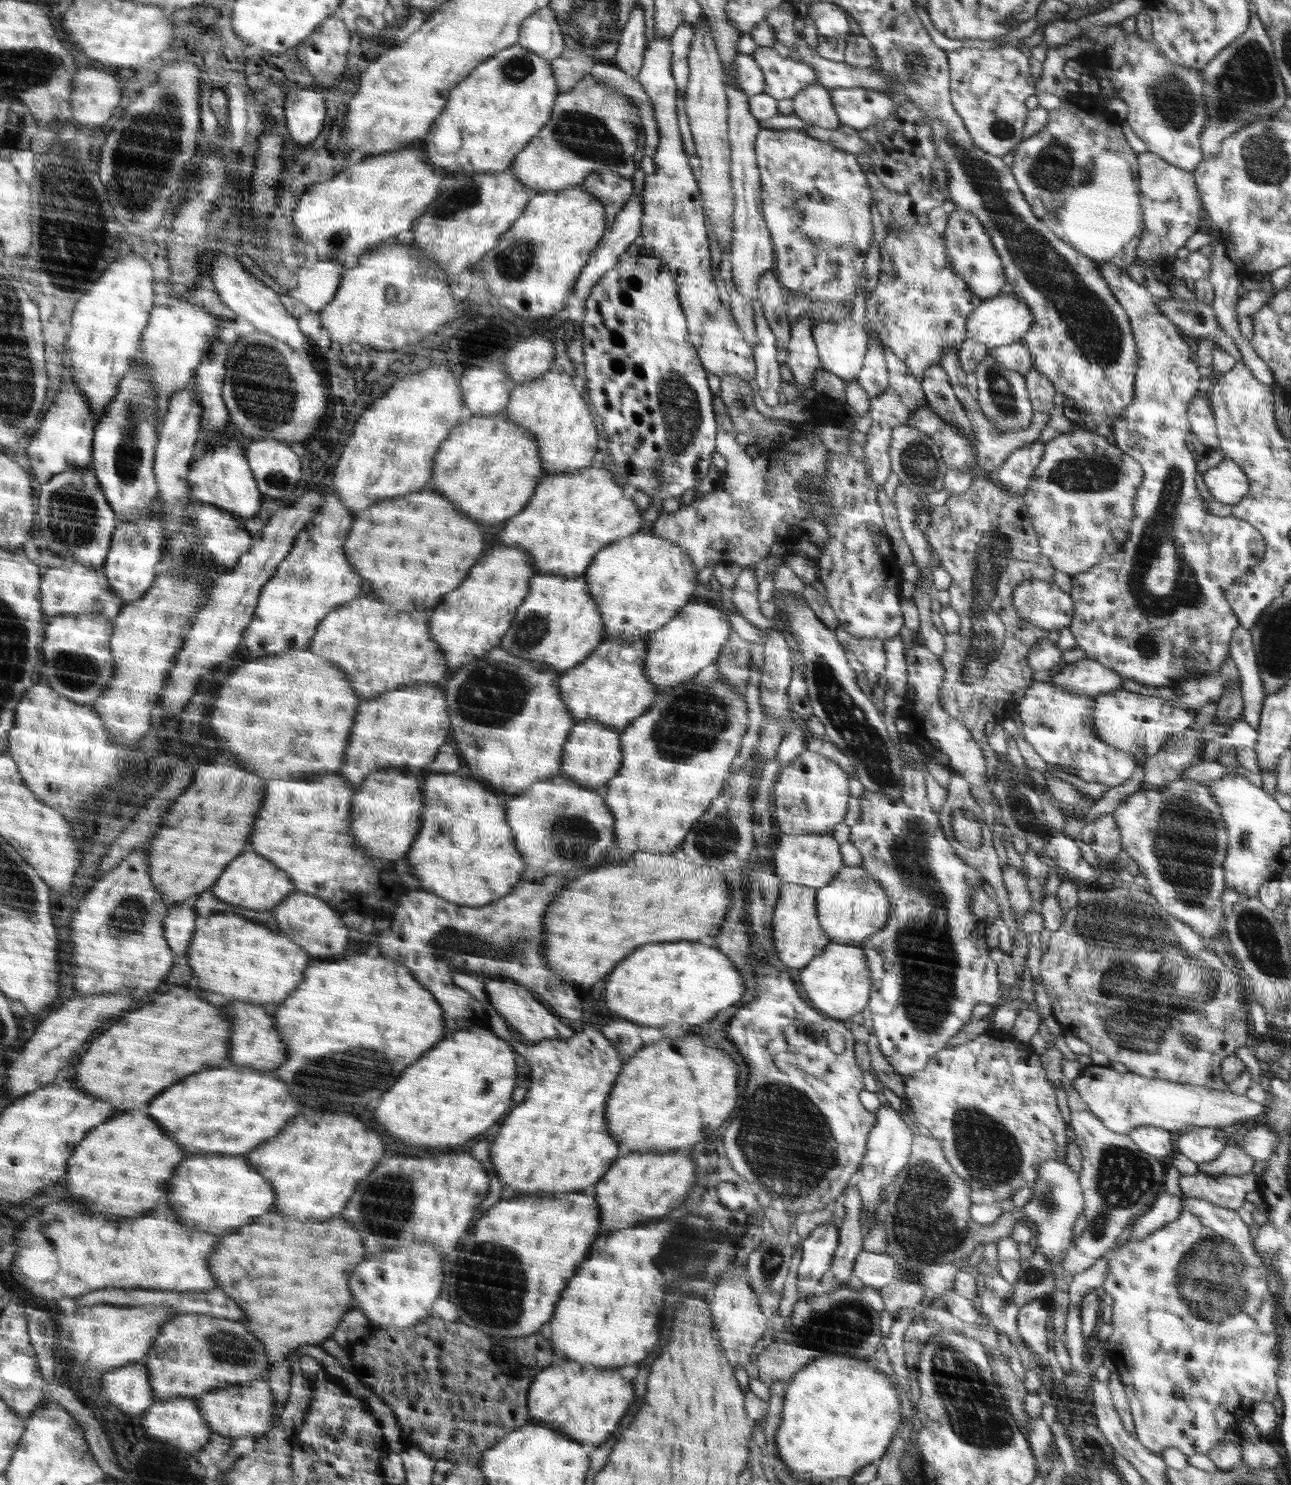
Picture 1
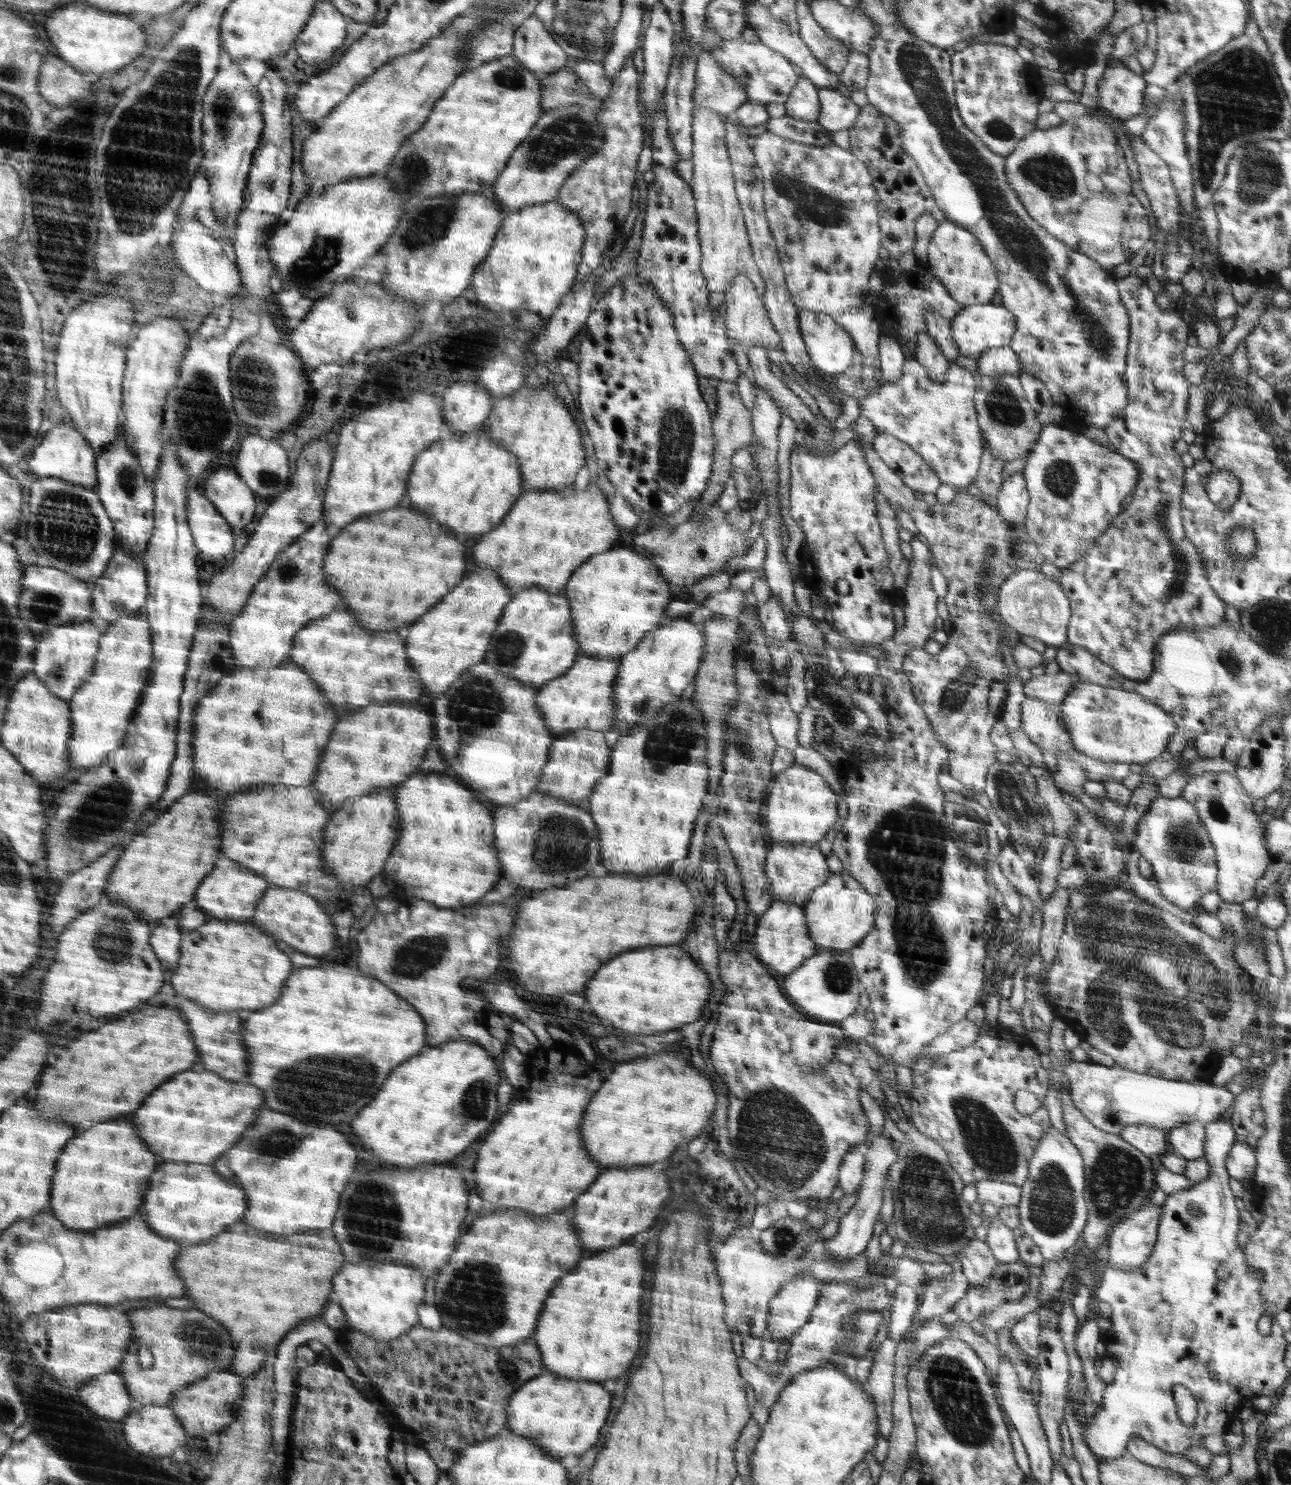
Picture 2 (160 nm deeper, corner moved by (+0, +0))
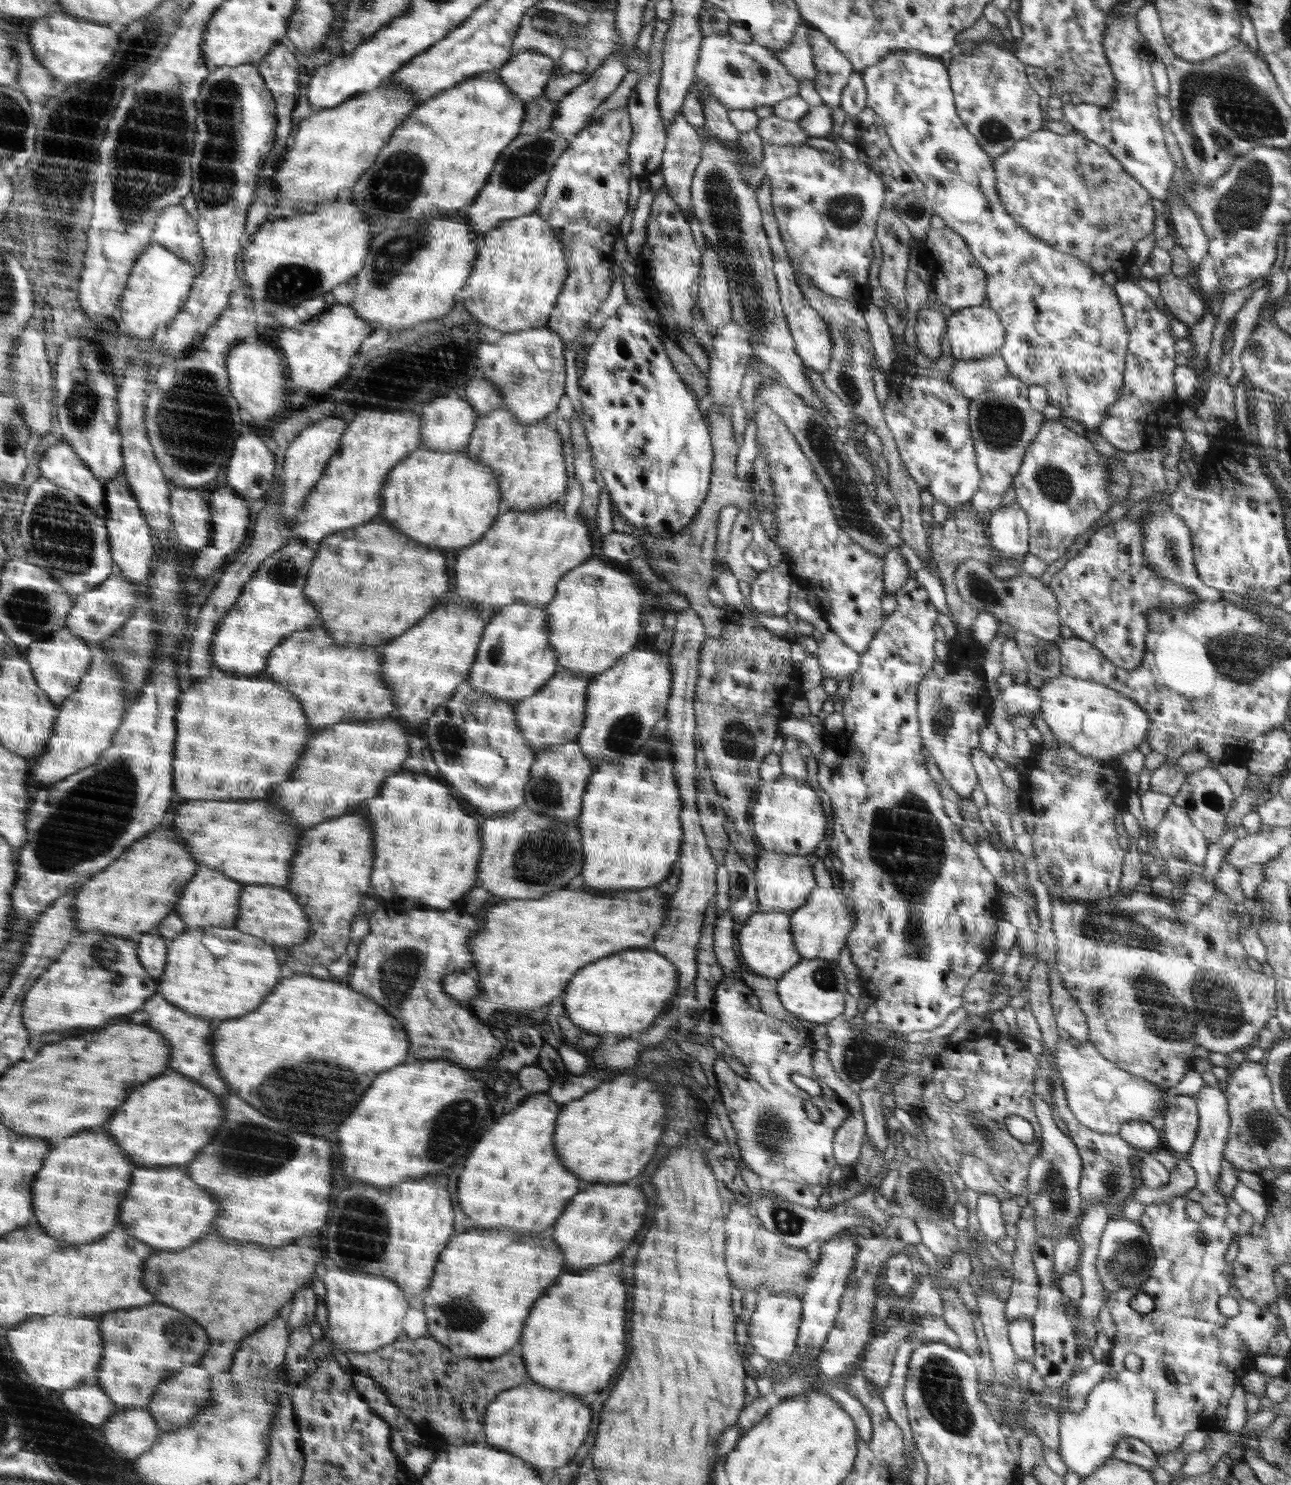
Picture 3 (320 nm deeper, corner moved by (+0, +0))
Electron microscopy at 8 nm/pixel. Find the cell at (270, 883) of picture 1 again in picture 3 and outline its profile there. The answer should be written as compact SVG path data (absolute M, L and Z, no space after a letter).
M200 867L183 888L182 897L174 912L185 921L187 929L204 926L232 927L238 920L239 894L245 886L246 884L236 882L234 878L228 878L221 872Z

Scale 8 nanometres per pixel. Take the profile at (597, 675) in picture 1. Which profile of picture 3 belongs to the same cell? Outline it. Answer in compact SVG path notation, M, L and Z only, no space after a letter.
M559 667L558 672L546 682L539 693L532 695L526 700L516 703L516 723L519 724L519 732L528 740L527 745L531 747L536 754L546 750L550 745L566 744L576 741L580 732L583 732L584 722L587 721L588 689L595 676L578 675L575 670L566 670Z

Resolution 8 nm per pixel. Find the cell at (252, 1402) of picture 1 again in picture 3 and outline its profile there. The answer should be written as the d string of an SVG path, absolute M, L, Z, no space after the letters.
M186 1365L172 1375L168 1380L162 1381L150 1404L145 1408L151 1411L159 1430L167 1433L173 1429L179 1429L193 1422L193 1418L199 1415L199 1410L209 1403L211 1399L211 1375L203 1367Z

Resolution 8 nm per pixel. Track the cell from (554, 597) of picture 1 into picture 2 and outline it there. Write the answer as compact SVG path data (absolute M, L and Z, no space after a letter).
M528 588L515 593L491 634L490 648L483 662L540 690L546 682L562 677L580 656L572 615L571 603L562 592L550 594L541 588Z

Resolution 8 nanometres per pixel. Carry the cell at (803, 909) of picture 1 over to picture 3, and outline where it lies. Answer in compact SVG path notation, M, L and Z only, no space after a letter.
M759 910L737 930L736 938L740 942L743 964L750 971L764 978L778 980L803 960L799 951L794 948L794 939L790 934L790 921L791 914Z

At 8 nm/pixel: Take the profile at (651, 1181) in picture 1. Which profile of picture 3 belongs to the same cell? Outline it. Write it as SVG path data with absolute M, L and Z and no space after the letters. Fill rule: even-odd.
M588 1186L588 1190L572 1198L572 1206L564 1210L564 1218L553 1225L554 1240L564 1250L566 1270L588 1270L598 1264L608 1264L618 1256L642 1228L648 1210L648 1200L638 1186ZM606 1208L606 1218L604 1218Z

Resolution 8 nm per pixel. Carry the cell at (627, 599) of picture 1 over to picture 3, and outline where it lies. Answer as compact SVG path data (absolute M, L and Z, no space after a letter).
M597 555L591 561L572 569L560 580L555 597L547 603L545 608L548 615L548 642L555 650L559 667L575 670L578 675L598 676L622 660L624 654L620 652L630 652L638 644L638 640L641 640L642 586L630 572L626 572L626 569L628 568L616 566L615 562L609 558Z

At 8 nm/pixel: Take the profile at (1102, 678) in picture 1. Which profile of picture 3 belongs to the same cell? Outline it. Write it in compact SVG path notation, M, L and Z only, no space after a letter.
M1012 683L1001 692L1002 702L1010 717L1035 717L1040 712L1038 688L1026 683Z

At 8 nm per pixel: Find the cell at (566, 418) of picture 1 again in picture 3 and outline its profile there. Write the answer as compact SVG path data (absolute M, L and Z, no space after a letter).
M501 405L490 414L479 418L476 422L476 430L471 436L470 444L466 446L471 459L482 464L487 464L495 472L496 482L499 482L500 512L502 515L508 511L536 511L546 509L548 504L557 502L560 496L566 493L566 466L564 466L564 454L562 454L562 442L556 429L550 430L546 421L540 420L535 424L520 424L515 420L515 414Z

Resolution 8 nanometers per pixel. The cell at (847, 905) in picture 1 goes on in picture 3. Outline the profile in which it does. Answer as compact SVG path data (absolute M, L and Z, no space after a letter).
M833 887L812 889L810 900L804 906L791 914L792 934L796 934L796 950L802 959L836 960L838 952L844 947L844 940L850 936L855 928L855 912L851 906L849 896L844 892L838 893Z

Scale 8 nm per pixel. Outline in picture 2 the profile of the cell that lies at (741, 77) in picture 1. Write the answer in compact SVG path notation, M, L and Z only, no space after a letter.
M708 51L700 53L695 70L694 106L715 110L725 117L746 102L743 84L724 72Z

